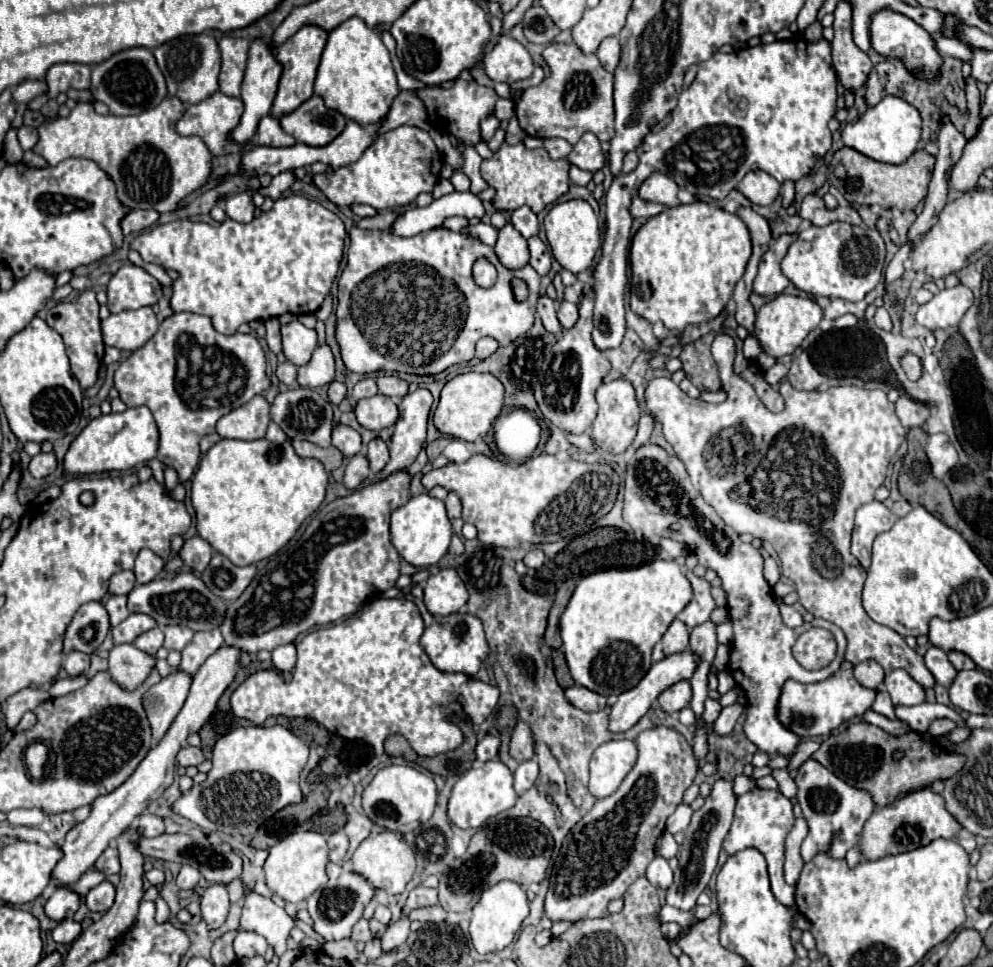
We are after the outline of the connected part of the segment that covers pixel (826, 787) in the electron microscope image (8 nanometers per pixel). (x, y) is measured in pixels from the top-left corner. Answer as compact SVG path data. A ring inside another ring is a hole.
M808 759L800 765L800 771L796 775L798 785L798 803L802 807L804 819L808 821L808 837L802 843L802 857L804 861L810 861L818 851L830 849L830 855L840 859L848 853L850 847L854 847L860 841L860 833L864 823L874 811L872 795L864 789L856 789L842 779L838 779L834 773L830 773L826 767L822 767L818 761ZM834 831L840 831L840 837L834 839Z

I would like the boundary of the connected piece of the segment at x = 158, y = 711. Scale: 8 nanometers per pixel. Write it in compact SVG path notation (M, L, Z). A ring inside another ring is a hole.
M174 671L164 677L158 685L144 693L144 709L152 727L154 741L160 741L170 729L172 721L180 713L190 687L190 677L186 673Z

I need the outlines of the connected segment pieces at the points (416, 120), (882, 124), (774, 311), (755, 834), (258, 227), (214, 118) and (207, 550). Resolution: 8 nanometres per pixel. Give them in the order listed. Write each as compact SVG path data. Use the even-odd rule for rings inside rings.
M400 91L398 97L392 101L388 115L382 119L378 133L386 133L400 125L414 125L420 129L430 129L426 121L426 111L422 101L416 97L414 91Z
M884 97L878 105L868 107L856 121L848 121L842 127L842 141L846 147L880 161L880 163L904 163L918 145L922 131L920 113L900 97Z
M782 293L760 307L760 311L756 313L756 327L754 327L756 331L754 333L762 349L768 355L780 359L784 355L790 355L800 345L800 341L820 325L822 317L824 317L824 311L812 297L798 297L798 295Z
M750 789L748 793L738 797L736 811L734 811L734 821L732 827L724 839L724 851L728 855L738 853L740 849L754 847L758 849L768 863L768 873L770 873L770 883L772 883L772 893L782 905L794 905L794 887L784 881L782 873L782 863L784 863L784 839L788 831L794 825L794 813L792 813L792 801L784 797L780 791L770 791L770 789Z
M290 195L290 197L280 197L280 199L274 203L274 207L272 207L270 211L262 211L260 215L256 215L256 217L254 217L250 223L246 223L246 225L236 223L236 221L232 221L232 219L226 219L226 221L220 223L218 227L212 227L212 225L202 223L202 221L192 223L192 221L188 221L188 219L184 219L184 221L172 221L172 223L166 223L166 225L156 225L154 229L150 229L150 231L138 235L138 237L130 243L130 247L136 249L136 251L140 253L140 257L142 257L146 263L158 263L158 265L162 265L164 269L174 269L174 271L180 273L180 279L174 281L174 295L172 295L172 309L174 309L174 311L178 311L178 313L180 313L180 311L190 311L190 313L208 315L208 317L212 317L212 321L214 321L214 325L216 325L216 329L218 329L220 333L232 335L232 333L236 333L236 329L238 329L242 323L250 323L250 321L254 321L254 319L266 321L266 319L270 319L270 317L280 317L280 315L284 315L284 313L292 313L292 315L302 315L304 311L306 311L306 313L314 313L314 311L322 305L324 297L328 295L330 285L332 285L332 281L334 281L334 277L336 277L336 273L338 273L338 269L340 269L342 251L344 251L344 239L346 239L346 229L344 229L344 223L342 223L342 219L340 219L338 215L334 215L334 213L328 211L326 207L318 205L316 201L306 199L306 197L302 197L302 195ZM212 229L230 229L232 233L236 233L236 239L234 239L236 245L228 243L226 251L220 251L220 253L222 253L222 261L220 261L220 263L224 265L222 269L214 267L214 265L218 265L218 263L212 261Z
M216 91L212 97L204 99L198 105L190 105L184 113L184 117L176 123L176 131L180 135L196 135L200 137L212 155L230 155L230 153L242 153L244 145L236 143L232 139L232 131L240 123L240 115L244 111L244 103L236 97L228 97L220 91Z
M192 537L192 539L186 539L180 555L192 571L202 573L212 559L212 547L202 537Z

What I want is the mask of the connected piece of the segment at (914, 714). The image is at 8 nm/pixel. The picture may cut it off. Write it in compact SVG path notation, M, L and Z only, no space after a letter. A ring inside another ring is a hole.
M922 703L922 705L914 705L914 707L894 705L894 713L898 719L906 721L912 730L920 733L926 732L930 723L940 718L952 719L960 727L966 727L966 719L960 713L946 705L940 705L940 703Z

